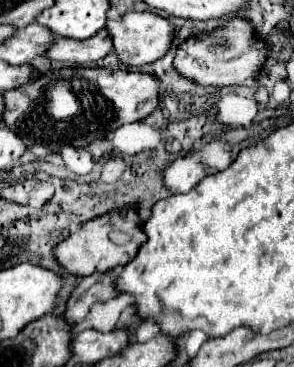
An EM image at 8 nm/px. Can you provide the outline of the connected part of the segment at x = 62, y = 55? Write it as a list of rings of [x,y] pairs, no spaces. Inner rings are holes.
[[[100,29],[100,33],[96,33],[96,37],[90,37],[88,41],[54,37],[54,43],[46,51],[46,57],[64,63],[94,63],[106,57],[110,51],[112,51],[112,39],[108,37],[106,29]]]

